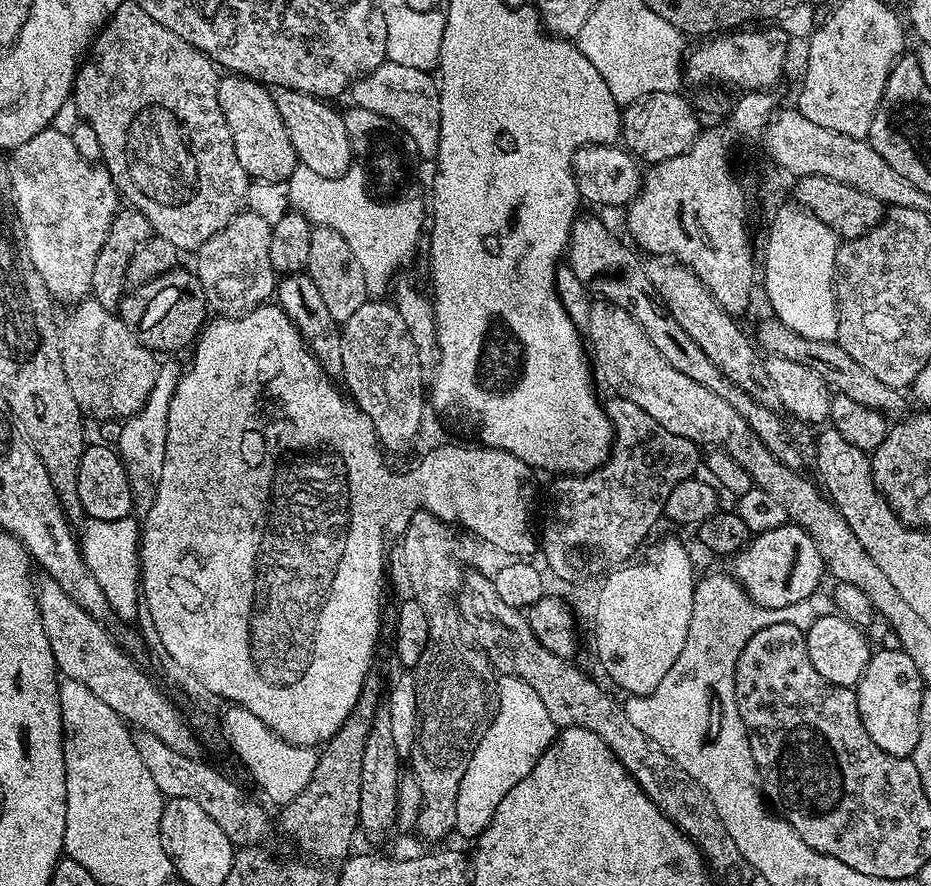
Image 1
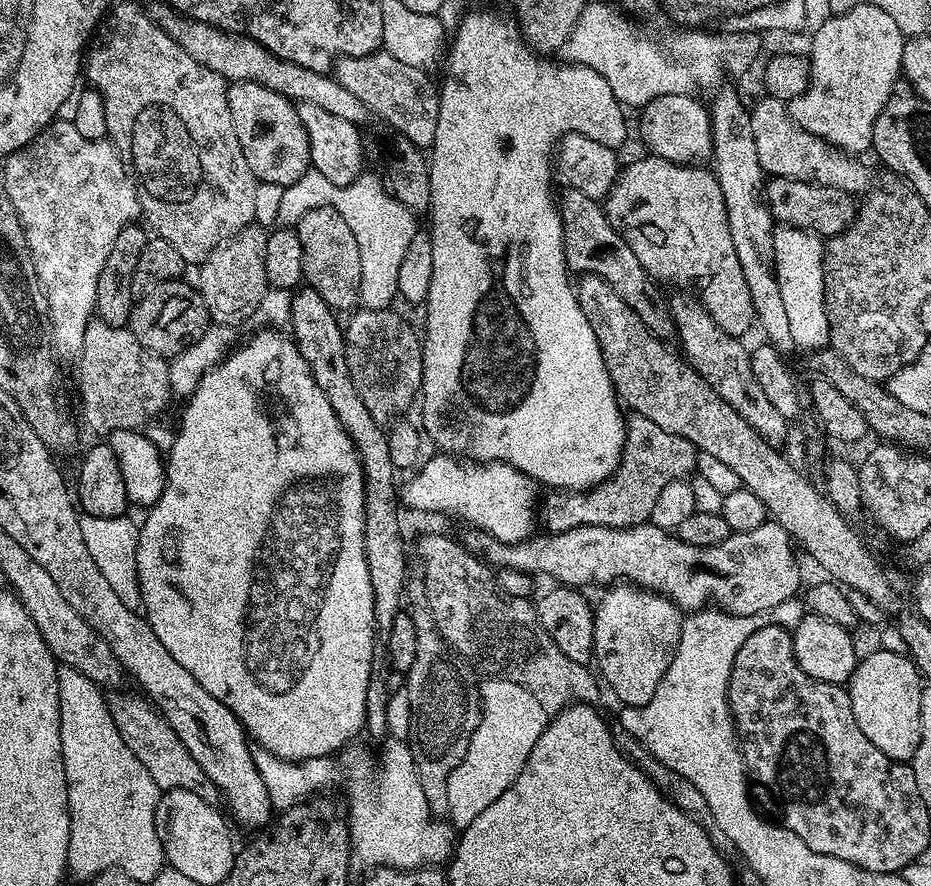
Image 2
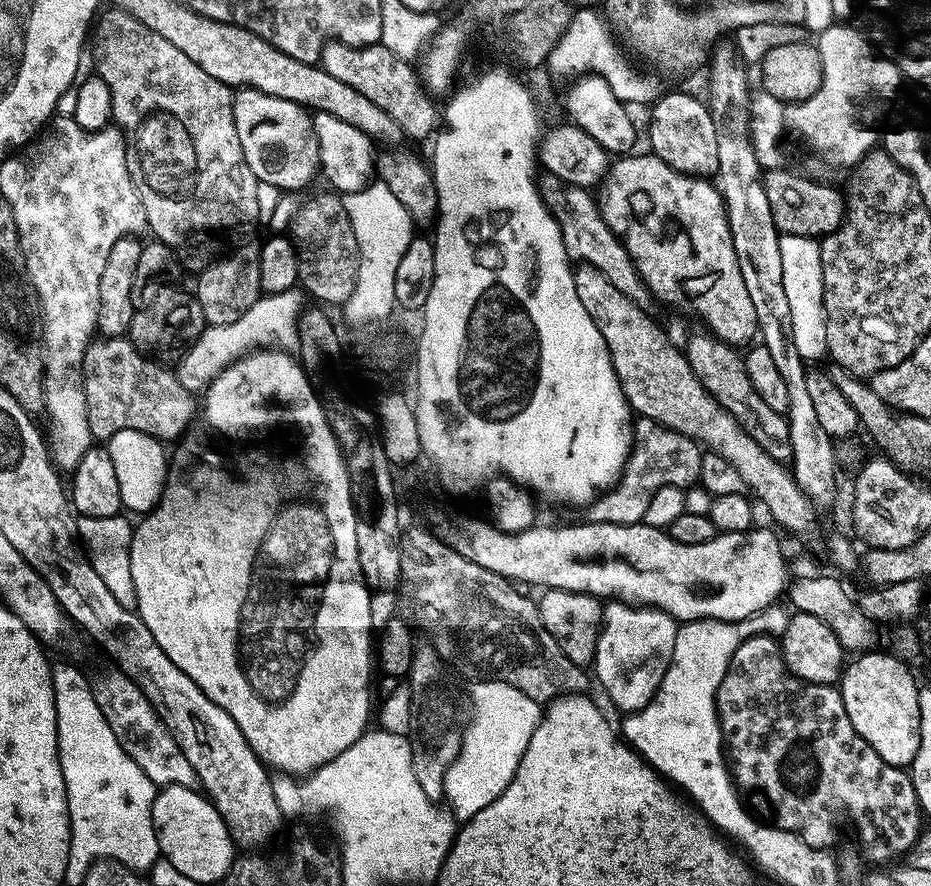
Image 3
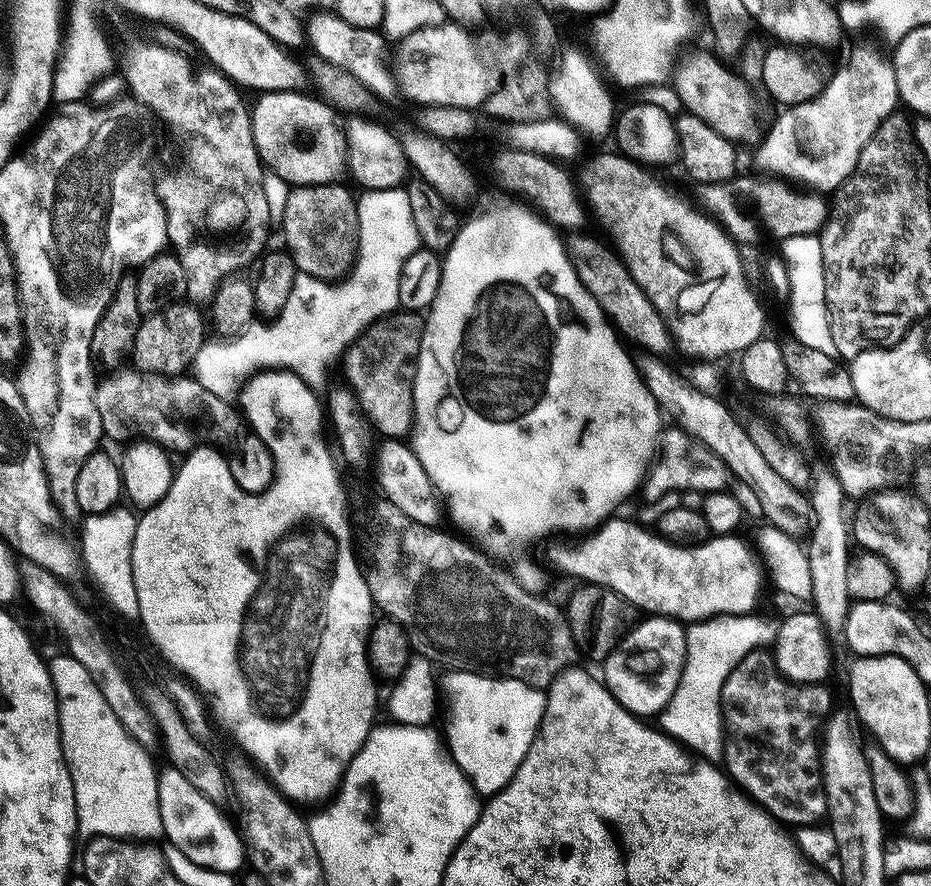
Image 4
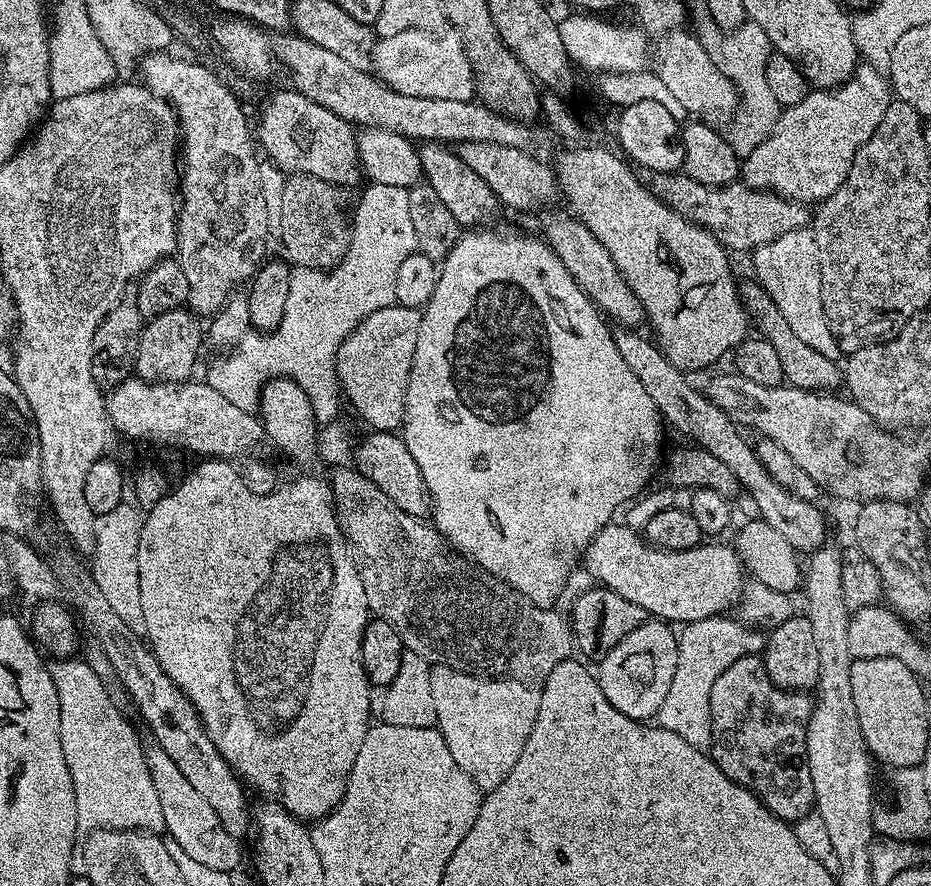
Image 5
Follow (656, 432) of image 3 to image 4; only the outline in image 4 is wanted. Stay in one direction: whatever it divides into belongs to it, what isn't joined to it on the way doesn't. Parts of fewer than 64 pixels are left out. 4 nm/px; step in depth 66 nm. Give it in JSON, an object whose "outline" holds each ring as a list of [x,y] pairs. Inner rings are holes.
{"outline":[[[675,426],[665,427],[658,437],[658,451],[642,481],[644,500],[651,502],[662,498],[662,494],[700,492],[707,494],[721,491],[725,487],[727,468],[701,440],[695,440],[689,432]]]}

